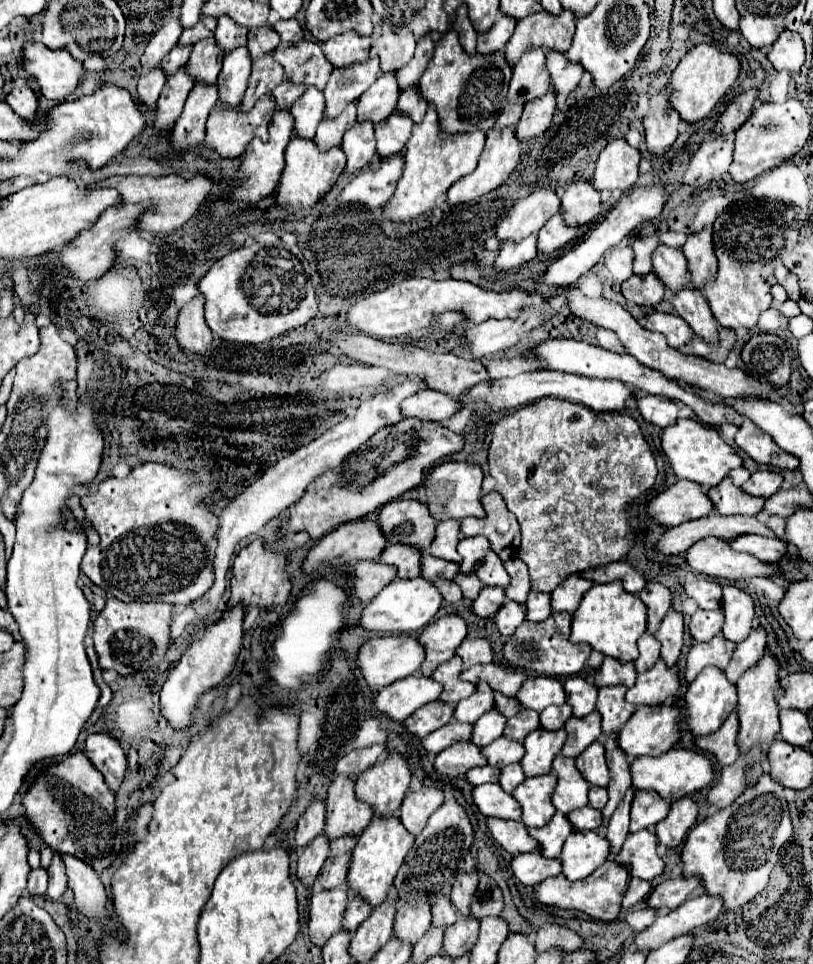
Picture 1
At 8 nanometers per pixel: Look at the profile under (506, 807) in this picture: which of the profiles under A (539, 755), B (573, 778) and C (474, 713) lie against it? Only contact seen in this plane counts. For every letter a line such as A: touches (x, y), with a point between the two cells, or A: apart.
A: apart
B: apart
C: apart

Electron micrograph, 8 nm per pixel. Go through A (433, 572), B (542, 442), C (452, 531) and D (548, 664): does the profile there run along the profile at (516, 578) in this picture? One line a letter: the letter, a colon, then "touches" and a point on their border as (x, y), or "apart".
A: apart
B: touches (527, 570)
C: apart
D: apart

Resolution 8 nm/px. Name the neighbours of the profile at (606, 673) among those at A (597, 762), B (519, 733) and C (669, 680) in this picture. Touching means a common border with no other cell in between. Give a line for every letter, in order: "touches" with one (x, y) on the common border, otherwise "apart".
A: apart
B: apart
C: touches (634, 683)

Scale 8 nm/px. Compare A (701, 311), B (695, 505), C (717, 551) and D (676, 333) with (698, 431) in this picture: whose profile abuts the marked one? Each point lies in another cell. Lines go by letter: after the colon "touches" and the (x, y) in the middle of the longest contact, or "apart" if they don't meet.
A: apart
B: touches (693, 481)
C: apart
D: apart

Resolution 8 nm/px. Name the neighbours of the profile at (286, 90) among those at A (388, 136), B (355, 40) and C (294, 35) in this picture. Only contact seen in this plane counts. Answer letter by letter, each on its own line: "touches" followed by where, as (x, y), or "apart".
A: apart
B: apart
C: apart

